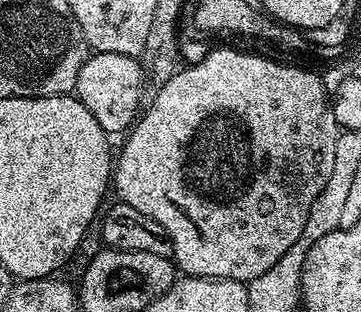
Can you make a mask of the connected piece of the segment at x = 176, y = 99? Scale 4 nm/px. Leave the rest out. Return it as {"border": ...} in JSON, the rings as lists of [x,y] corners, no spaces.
{"border":[[[212,50],[201,62],[193,66],[185,65],[153,94],[156,95],[152,103],[149,106],[147,103],[146,109],[127,131],[123,139],[124,147],[118,150],[114,162],[115,197],[166,228],[166,236],[170,236],[172,245],[171,257],[185,275],[193,278],[229,278],[245,284],[252,282],[262,276],[266,268],[274,268],[274,264],[286,256],[288,249],[294,248],[294,240],[302,236],[310,204],[318,200],[318,192],[322,192],[322,188],[326,188],[326,180],[330,180],[330,172],[334,169],[334,144],[338,144],[342,129],[335,122],[329,91],[324,91],[323,80],[312,70],[287,66],[284,62],[275,62],[260,54],[243,54],[240,50]]]}

